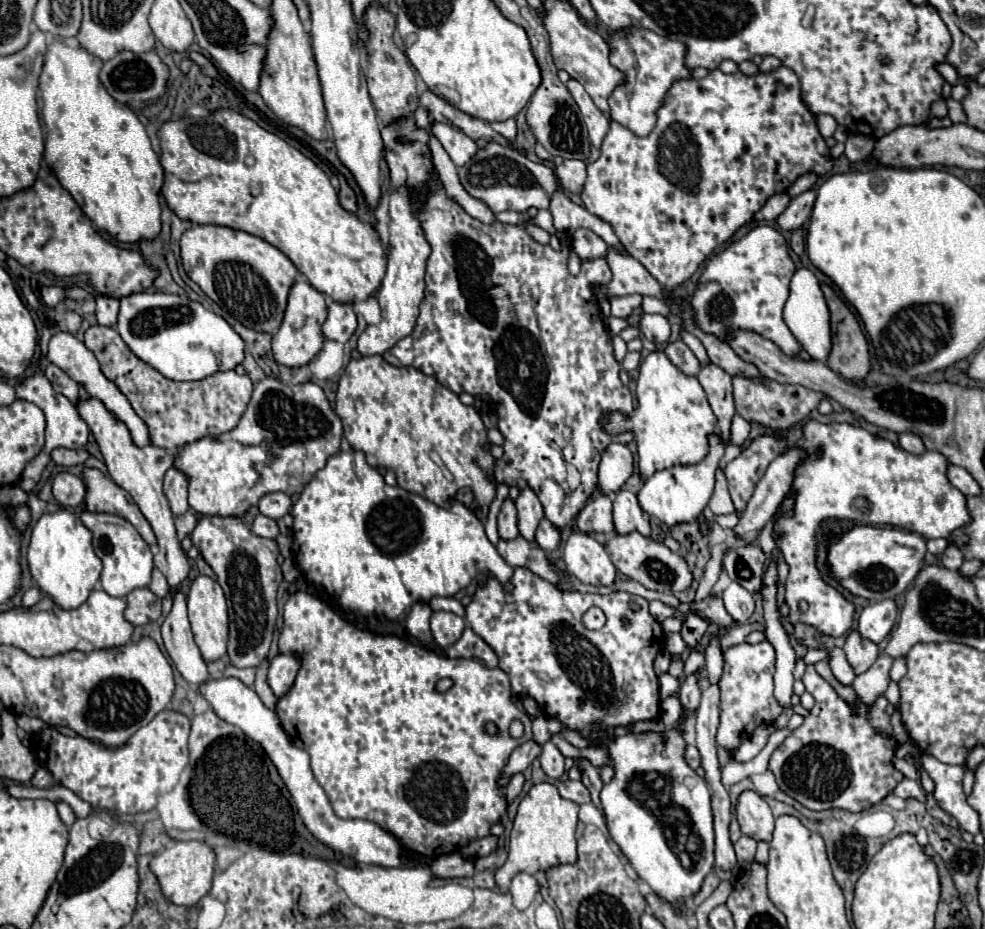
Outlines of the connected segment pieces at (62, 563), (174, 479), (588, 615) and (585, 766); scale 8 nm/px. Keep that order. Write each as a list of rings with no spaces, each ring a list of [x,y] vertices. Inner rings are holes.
[[[62,509],[58,513],[42,515],[32,529],[28,545],[28,567],[34,585],[46,597],[50,597],[60,609],[76,609],[94,589],[94,583],[102,571],[102,561],[92,549],[92,533],[72,511]]]
[[[170,467],[164,475],[164,495],[168,499],[168,505],[172,509],[174,515],[184,515],[190,505],[188,505],[188,483],[186,483],[186,477],[176,471],[174,467]]]
[[[593,606],[583,616],[583,623],[588,629],[600,629],[606,622],[606,617],[603,611]]]
[[[584,757],[576,759],[576,767],[580,769],[582,777],[580,781],[586,785],[586,789],[590,791],[590,797],[592,797],[592,803],[600,809],[600,789],[602,789],[602,781],[600,781],[600,775],[598,775],[598,769]]]

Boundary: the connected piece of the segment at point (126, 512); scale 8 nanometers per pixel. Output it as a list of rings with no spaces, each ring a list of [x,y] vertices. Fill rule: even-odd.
[[[86,469],[84,483],[88,489],[88,495],[86,495],[88,511],[120,515],[136,527],[136,531],[142,535],[142,539],[150,547],[156,545],[156,535],[152,533],[152,527],[148,525],[138,505],[132,501],[132,497],[124,489],[120,489],[110,477],[100,473],[98,469]]]

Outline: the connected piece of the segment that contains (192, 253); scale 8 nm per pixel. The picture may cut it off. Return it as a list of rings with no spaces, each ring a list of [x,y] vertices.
[[[194,225],[180,239],[180,257],[186,275],[244,327],[266,333],[280,327],[286,297],[298,269],[274,245],[244,231],[220,225]]]

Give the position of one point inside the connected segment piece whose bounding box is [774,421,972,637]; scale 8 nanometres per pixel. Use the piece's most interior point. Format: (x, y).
(909, 491)

